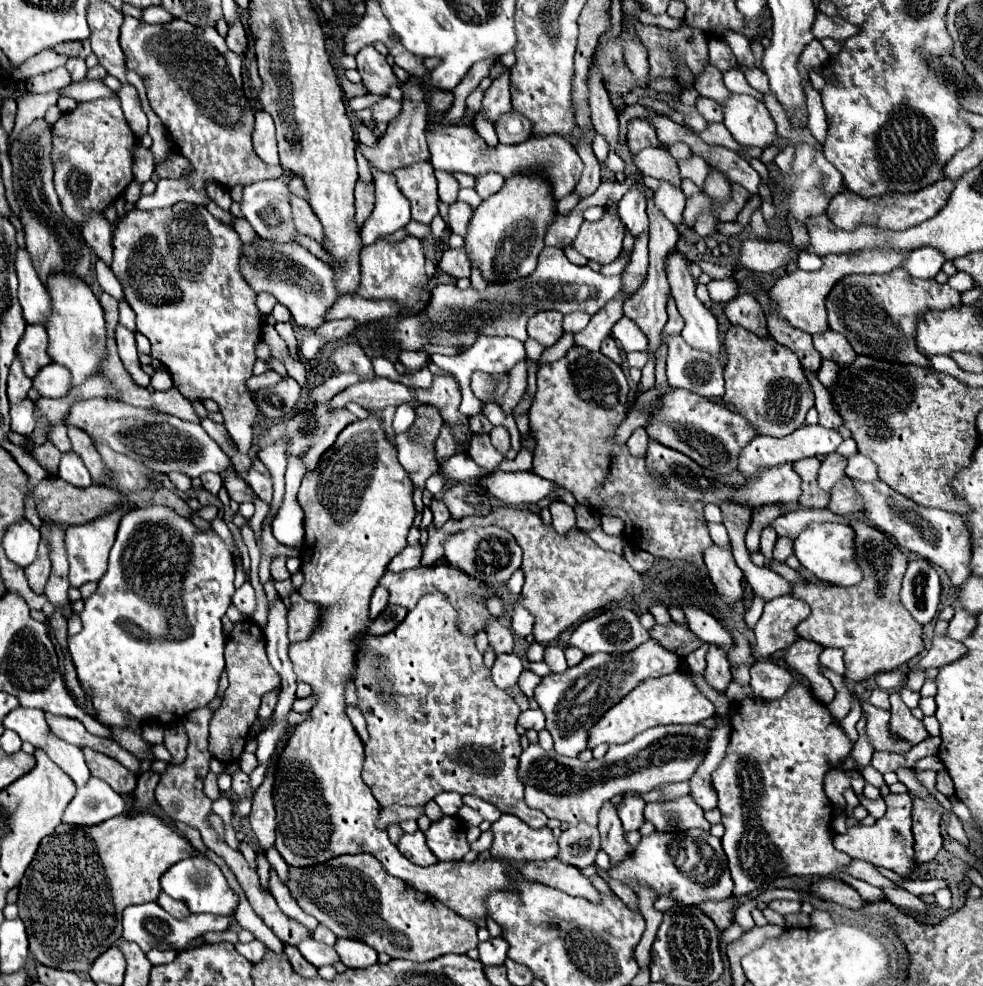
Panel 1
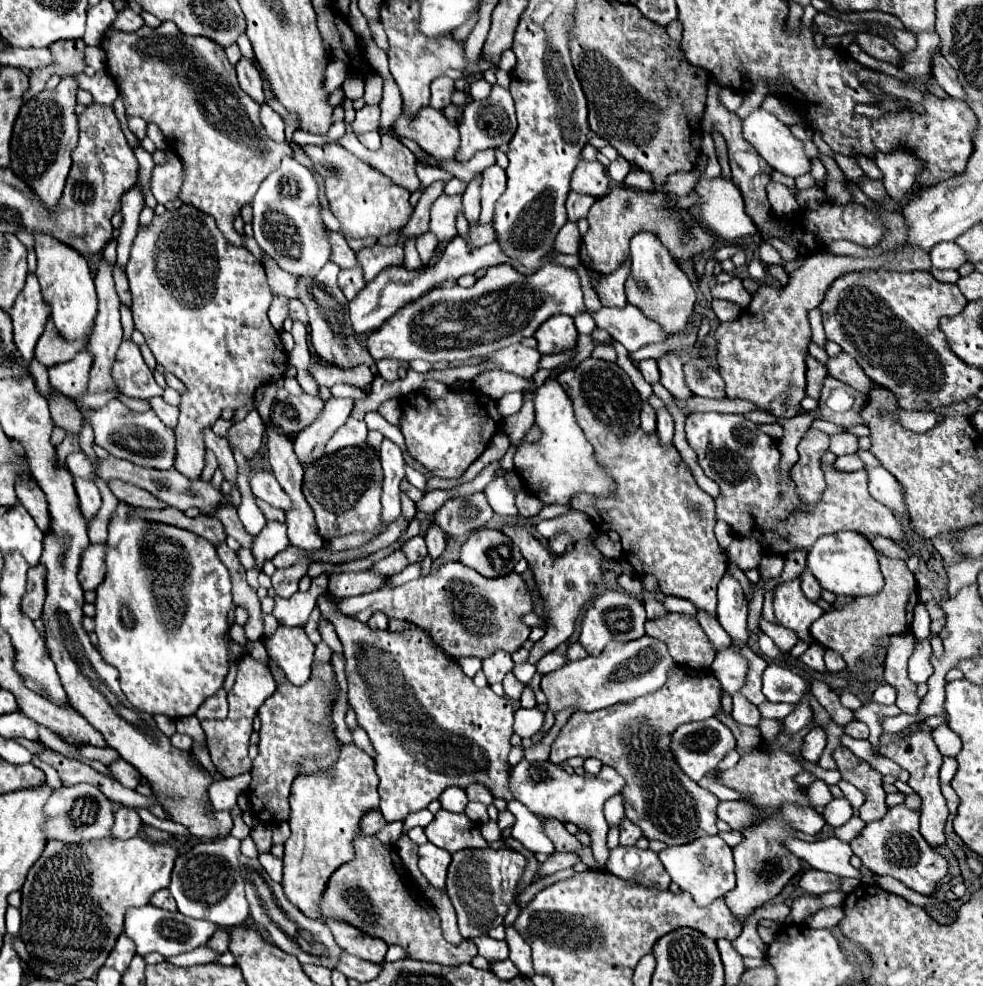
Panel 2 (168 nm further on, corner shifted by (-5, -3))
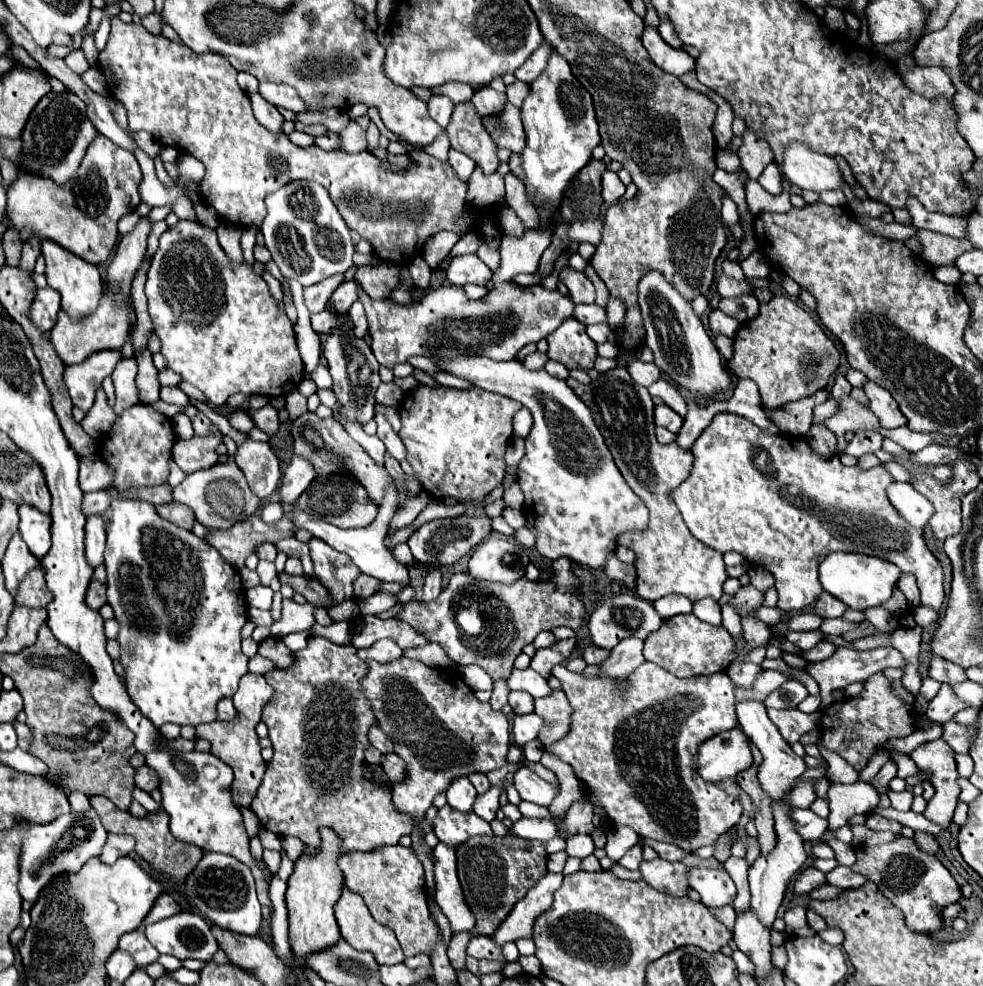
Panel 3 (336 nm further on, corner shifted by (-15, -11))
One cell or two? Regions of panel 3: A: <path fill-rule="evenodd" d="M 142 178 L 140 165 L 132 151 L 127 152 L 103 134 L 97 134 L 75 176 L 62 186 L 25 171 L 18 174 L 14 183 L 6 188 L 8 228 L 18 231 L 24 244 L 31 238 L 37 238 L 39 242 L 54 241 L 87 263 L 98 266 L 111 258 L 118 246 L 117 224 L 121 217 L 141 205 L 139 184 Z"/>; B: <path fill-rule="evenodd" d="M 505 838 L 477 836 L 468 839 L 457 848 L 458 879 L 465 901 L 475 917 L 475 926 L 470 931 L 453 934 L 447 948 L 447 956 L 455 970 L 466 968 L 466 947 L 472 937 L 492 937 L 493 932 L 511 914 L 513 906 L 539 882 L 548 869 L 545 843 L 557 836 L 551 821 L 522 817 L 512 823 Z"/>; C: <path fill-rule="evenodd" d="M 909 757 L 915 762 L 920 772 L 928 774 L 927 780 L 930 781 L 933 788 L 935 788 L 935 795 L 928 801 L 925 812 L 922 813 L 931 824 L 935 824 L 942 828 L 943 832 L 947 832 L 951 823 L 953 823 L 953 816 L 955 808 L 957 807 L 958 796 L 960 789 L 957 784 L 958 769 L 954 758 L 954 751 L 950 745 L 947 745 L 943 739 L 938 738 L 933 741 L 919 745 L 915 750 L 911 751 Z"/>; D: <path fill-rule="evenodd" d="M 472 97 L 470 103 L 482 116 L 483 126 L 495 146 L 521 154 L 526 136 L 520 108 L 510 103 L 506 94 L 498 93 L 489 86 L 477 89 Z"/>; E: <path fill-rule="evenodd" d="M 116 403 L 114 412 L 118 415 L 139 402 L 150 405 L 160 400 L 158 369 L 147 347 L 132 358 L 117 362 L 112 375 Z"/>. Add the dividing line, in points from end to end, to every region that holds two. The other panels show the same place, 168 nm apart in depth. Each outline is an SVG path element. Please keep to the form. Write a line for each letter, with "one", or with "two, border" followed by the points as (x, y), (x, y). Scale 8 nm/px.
A: one
B: two, border (510, 829), (519, 837), (543, 841)
C: one
D: two, border (507, 99), (500, 111), (482, 116)
E: two, border (133, 357), (137, 365), (135, 382), (140, 401)

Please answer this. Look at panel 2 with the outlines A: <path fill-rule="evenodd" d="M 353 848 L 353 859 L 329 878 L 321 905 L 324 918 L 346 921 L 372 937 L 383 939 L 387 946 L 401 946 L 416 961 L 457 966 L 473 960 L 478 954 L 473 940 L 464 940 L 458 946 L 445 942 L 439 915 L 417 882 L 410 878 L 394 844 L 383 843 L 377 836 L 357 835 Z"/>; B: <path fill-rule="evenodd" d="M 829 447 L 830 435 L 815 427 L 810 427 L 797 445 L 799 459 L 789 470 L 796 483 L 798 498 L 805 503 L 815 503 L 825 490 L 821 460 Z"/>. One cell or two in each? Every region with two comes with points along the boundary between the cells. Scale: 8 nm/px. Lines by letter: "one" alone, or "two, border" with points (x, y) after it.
A: one
B: one

